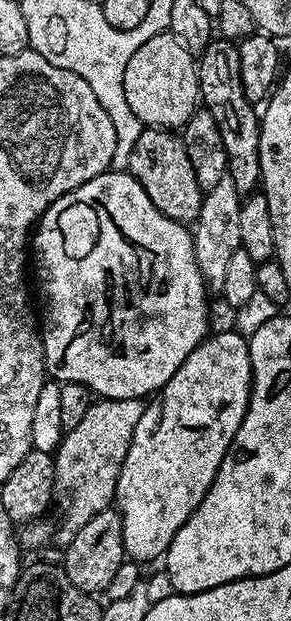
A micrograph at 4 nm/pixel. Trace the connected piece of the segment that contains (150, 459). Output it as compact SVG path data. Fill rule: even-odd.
M237 329L213 335L203 339L201 345L188 353L184 365L180 365L161 391L143 406L136 433L132 433L130 448L122 462L114 490L114 503L122 514L122 536L127 560L150 563L165 556L166 550L172 545L172 537L176 537L184 521L192 517L208 493L220 469L220 461L236 437L240 421L244 421L250 400L250 345L247 336Z

